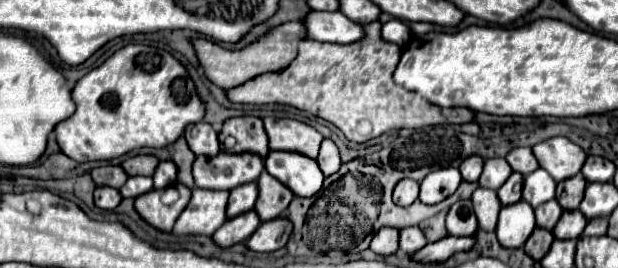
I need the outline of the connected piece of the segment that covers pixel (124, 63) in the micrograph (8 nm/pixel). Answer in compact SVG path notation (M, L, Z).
M140 43L126 45L124 49L114 53L104 65L82 77L72 91L72 99L76 103L76 113L68 117L64 123L58 123L54 133L62 153L78 163L110 161L142 147L150 149L168 147L170 143L176 143L184 135L184 129L188 125L200 123L206 113L206 105L198 97L196 87L188 77L184 65L178 59L174 59L168 51Z

